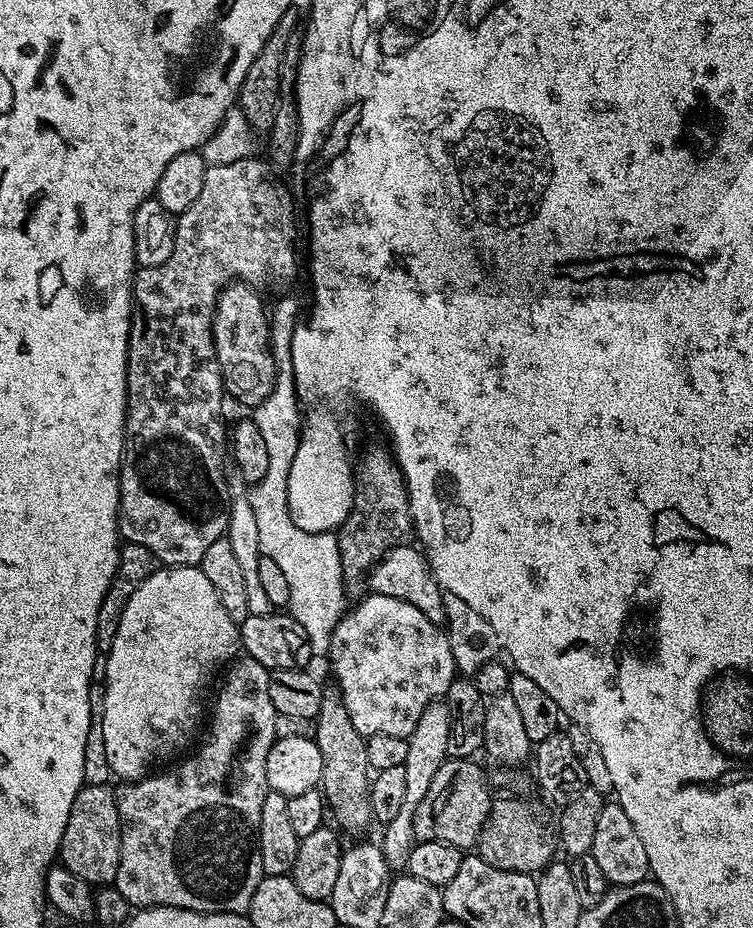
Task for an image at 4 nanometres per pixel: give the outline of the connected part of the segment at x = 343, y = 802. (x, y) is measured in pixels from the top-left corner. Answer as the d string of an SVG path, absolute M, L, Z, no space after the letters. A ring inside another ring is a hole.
M325 691L322 706L318 710L315 721L315 742L322 754L322 795L326 801L327 811L348 832L356 832L367 824L373 823L368 790L370 787L370 769L366 758L366 739L358 730L354 730L354 722L350 722L350 714L346 714L344 700L339 691Z

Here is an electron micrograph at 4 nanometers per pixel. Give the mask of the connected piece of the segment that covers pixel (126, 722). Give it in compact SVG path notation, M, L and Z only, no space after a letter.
M199 566L157 567L156 572L130 594L130 602L126 602L126 610L122 610L122 622L118 622L118 634L114 634L114 642L106 653L106 674L102 678L106 694L102 742L106 746L109 770L116 780L142 780L164 766L159 764L175 761L181 755L179 752L191 742L200 723L203 720L205 723L204 691L212 675L220 667L223 669L241 648L238 625L226 614L218 590L214 590Z

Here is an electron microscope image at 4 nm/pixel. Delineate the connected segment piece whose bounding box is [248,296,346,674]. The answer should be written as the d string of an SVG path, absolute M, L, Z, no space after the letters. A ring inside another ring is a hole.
M292 296L281 298L276 310L270 314L268 339L272 346L272 357L276 363L276 381L274 390L266 402L262 402L254 410L254 419L258 426L258 434L266 441L267 456L270 463L266 469L266 478L260 484L251 485L248 501L254 510L254 519L258 525L258 546L260 555L278 565L286 578L290 590L290 602L287 611L302 626L304 637L312 651L310 668L313 673L327 673L330 665L328 651L334 630L341 616L346 611L344 604L344 588L346 581L342 574L342 560L336 537L331 532L307 532L294 526L294 518L290 518L288 509L288 479L290 478L290 462L294 462L294 454L298 454L300 429L302 427L302 401L296 393L294 382L294 362L292 361L292 343L294 330L298 323L300 308Z

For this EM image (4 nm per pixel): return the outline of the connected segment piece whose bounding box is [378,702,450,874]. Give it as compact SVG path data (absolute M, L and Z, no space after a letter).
M433 702L426 706L422 718L418 718L418 726L407 736L408 749L406 750L406 802L402 802L402 810L398 810L394 822L383 825L384 837L378 840L382 854L386 858L386 866L396 874L403 873L408 867L410 850L417 843L416 835L413 834L414 814L418 810L418 802L426 794L431 779L438 772L438 766L449 759L448 743L450 742L450 714L447 703Z

